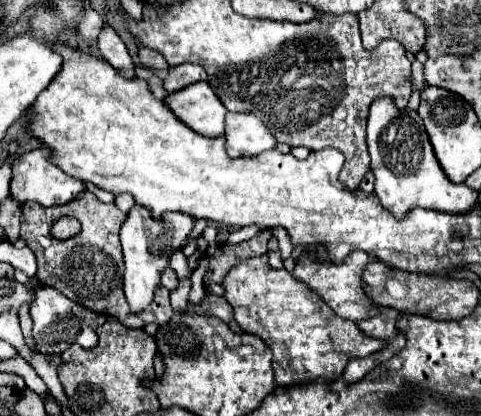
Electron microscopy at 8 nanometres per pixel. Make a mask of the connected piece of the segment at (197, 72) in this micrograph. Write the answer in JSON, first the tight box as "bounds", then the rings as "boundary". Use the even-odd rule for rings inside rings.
{"bounds":[165,63,207,93],"boundary":[[[183,63],[183,65],[177,65],[177,67],[169,67],[169,73],[165,77],[165,89],[169,93],[175,93],[175,91],[189,87],[191,83],[205,81],[205,79],[207,79],[207,73],[199,65]]]}

